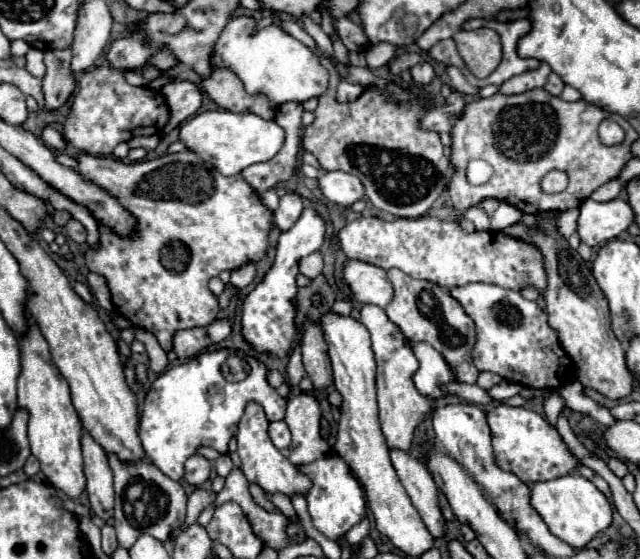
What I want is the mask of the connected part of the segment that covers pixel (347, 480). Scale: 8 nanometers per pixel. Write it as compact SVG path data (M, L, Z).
M338 455L322 457L320 461L312 461L312 465L300 465L298 469L312 481L312 487L306 493L308 513L312 517L312 523L318 527L318 531L324 537L338 541L352 525L356 525L366 515L364 491L358 479L352 475L344 459Z

